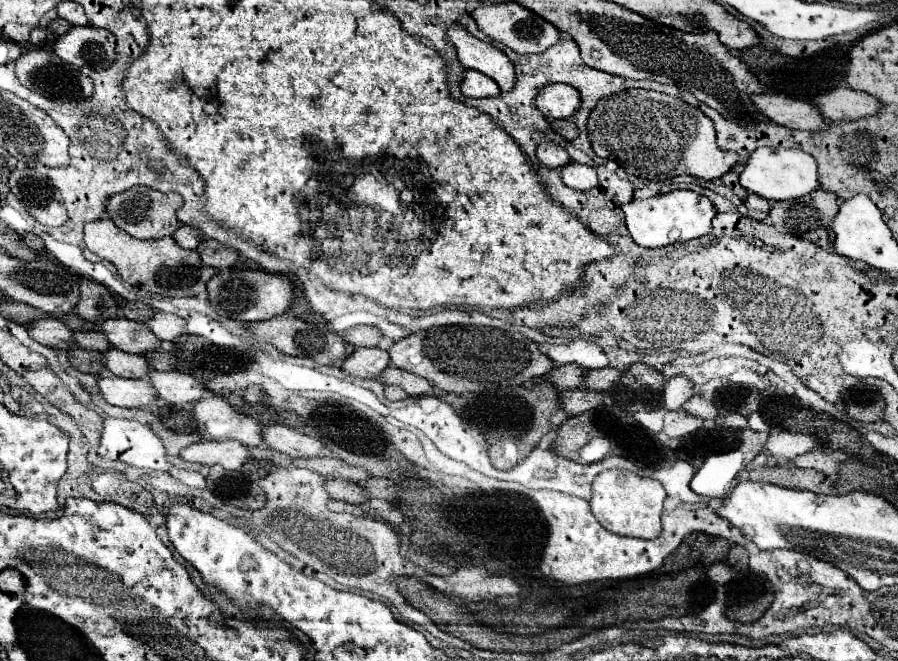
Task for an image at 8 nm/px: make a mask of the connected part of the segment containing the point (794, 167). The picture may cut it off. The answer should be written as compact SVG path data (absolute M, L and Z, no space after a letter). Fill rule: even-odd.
M760 147L756 149L740 173L740 185L756 193L768 201L786 201L786 199L798 199L802 195L808 195L818 187L818 173L816 173L816 161L804 153L804 151L792 151L792 149L770 149Z

